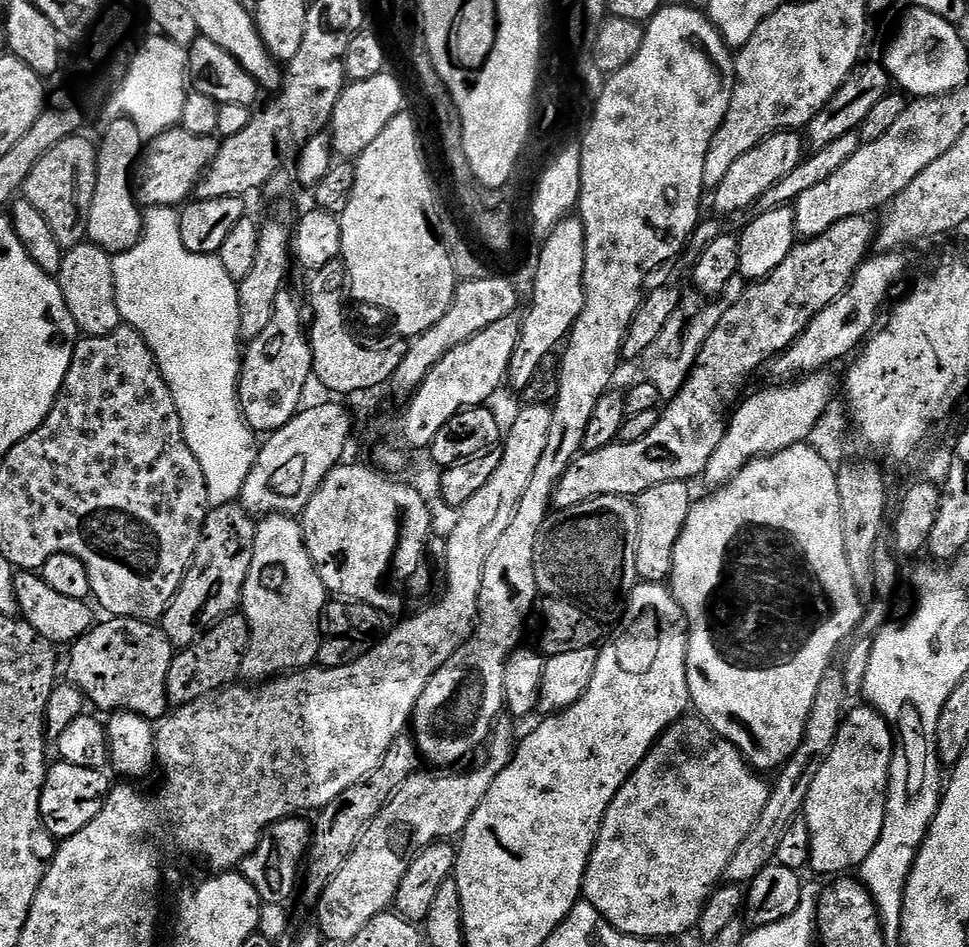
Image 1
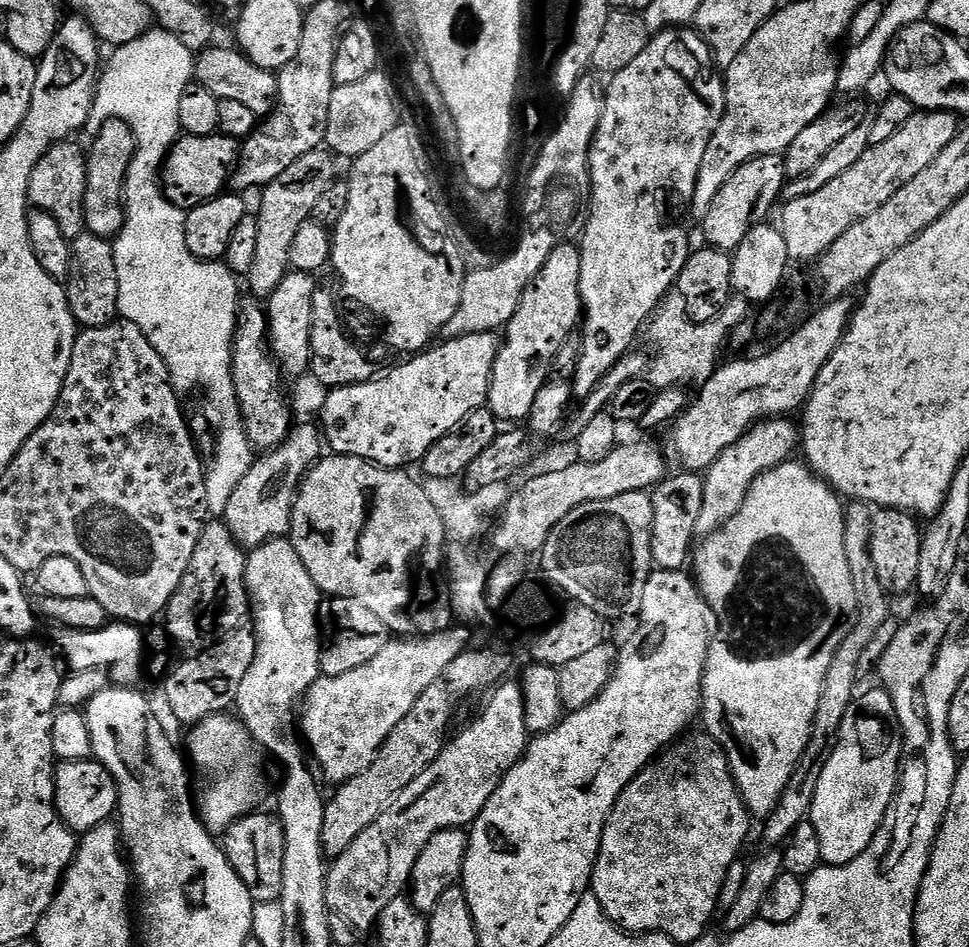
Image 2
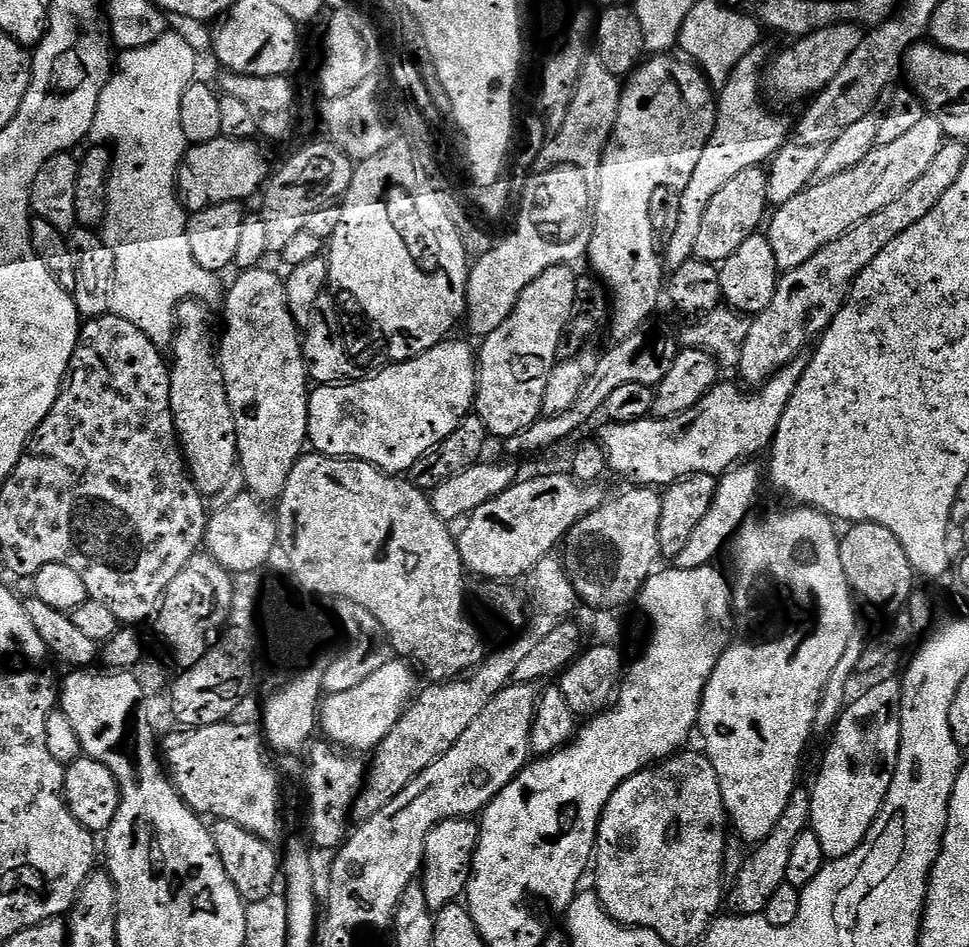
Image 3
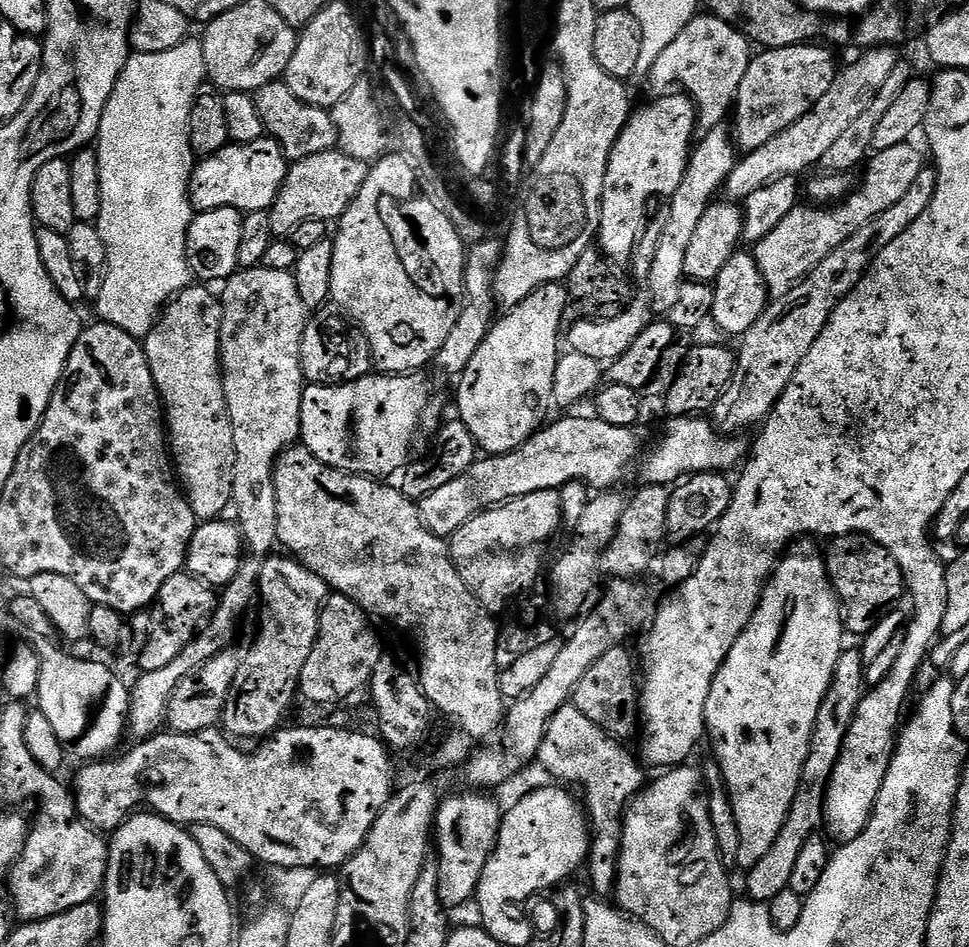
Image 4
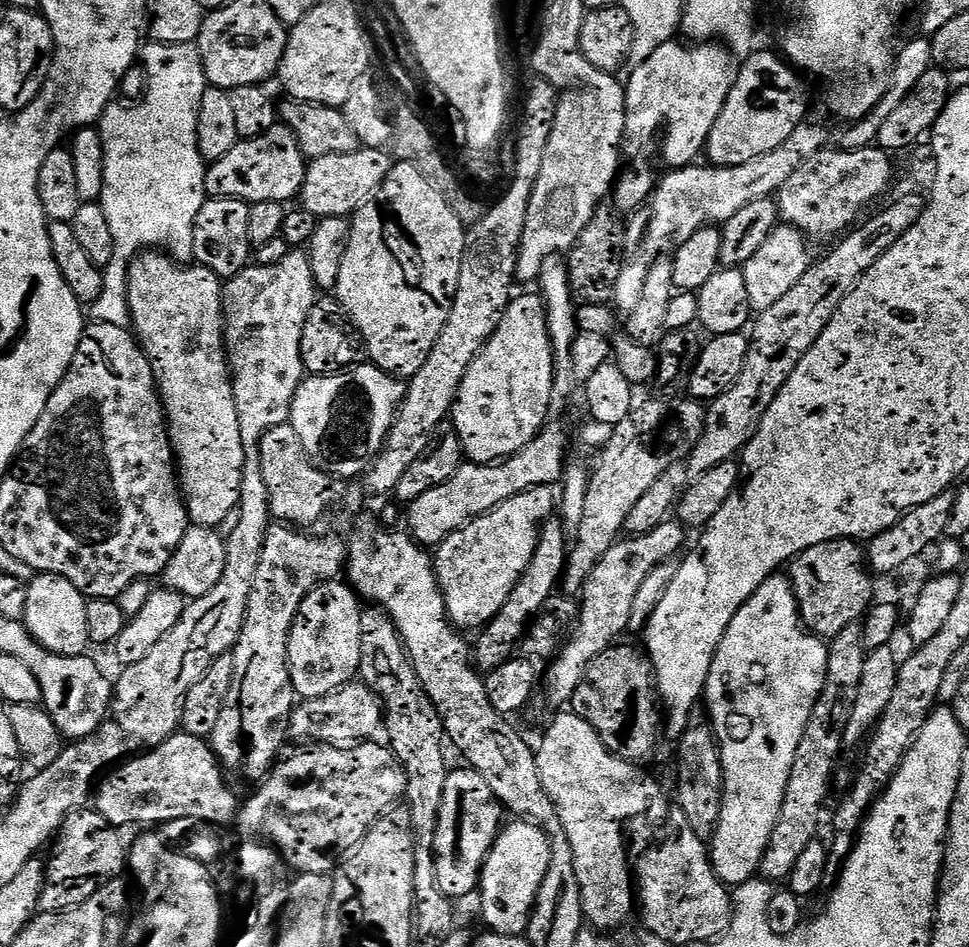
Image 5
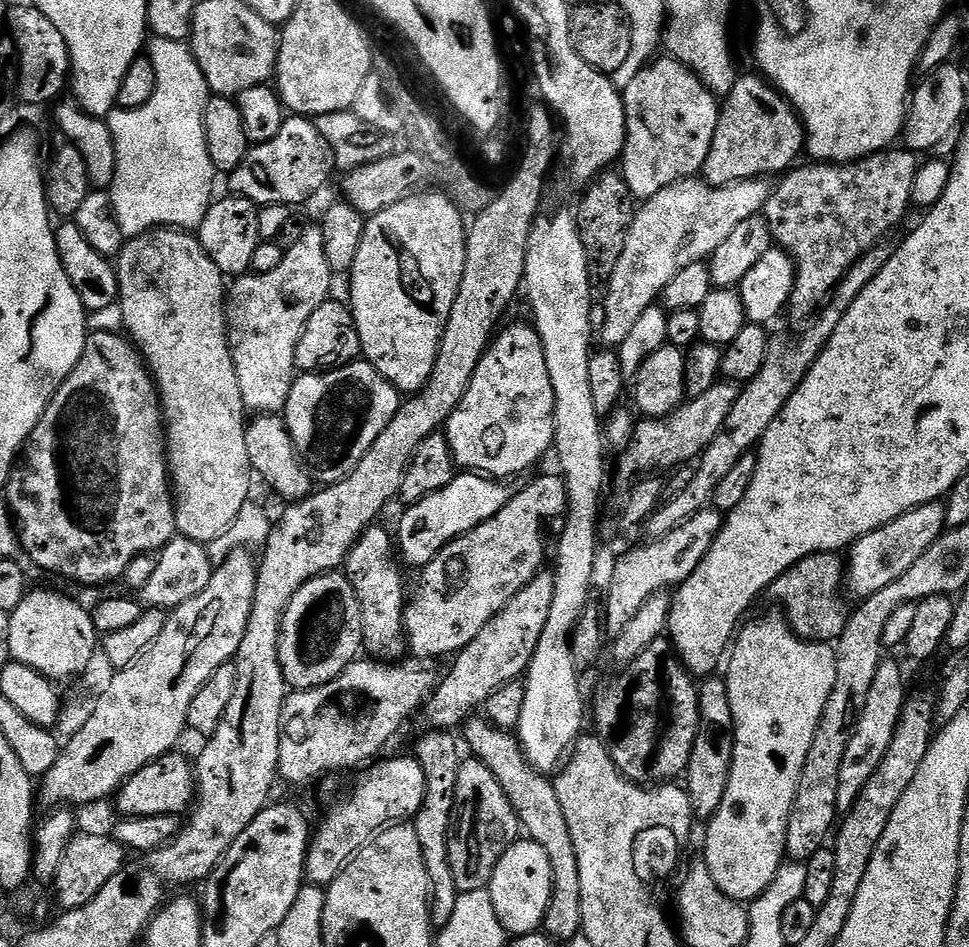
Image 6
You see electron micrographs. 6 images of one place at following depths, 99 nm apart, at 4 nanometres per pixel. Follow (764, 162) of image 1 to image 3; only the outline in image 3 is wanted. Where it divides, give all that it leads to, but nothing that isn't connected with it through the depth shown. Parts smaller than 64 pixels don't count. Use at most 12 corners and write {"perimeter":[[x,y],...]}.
{"perimeter":[[742,170],[703,214],[695,259],[721,264],[759,231],[767,171]]}

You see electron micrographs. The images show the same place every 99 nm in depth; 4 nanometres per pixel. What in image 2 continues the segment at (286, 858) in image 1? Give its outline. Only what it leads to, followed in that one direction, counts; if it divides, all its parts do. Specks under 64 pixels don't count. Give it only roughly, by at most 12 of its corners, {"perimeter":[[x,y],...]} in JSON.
{"perimeter":[[245,816],[222,836],[253,905],[282,894],[284,831]]}

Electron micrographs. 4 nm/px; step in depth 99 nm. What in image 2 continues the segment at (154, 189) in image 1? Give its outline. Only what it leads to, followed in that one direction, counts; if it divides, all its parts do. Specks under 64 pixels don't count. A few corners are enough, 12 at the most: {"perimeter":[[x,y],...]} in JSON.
{"perimeter":[[181,135],[160,186],[181,210],[229,187],[234,137]]}

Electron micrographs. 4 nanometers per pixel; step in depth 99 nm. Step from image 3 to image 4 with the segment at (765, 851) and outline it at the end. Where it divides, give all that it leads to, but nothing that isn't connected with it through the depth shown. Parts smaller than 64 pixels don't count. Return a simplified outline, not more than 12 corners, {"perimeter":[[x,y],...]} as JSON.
{"perimeter":[[808,756],[774,846],[747,869],[753,900],[792,883],[798,854],[824,824],[834,765]]}

